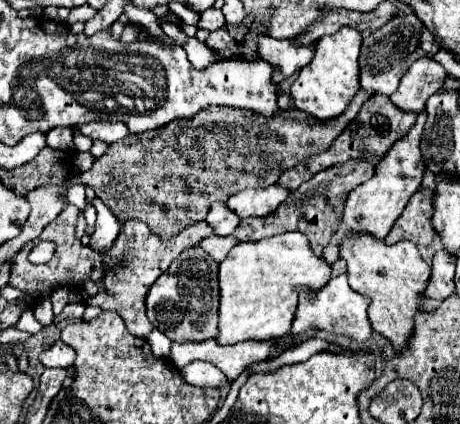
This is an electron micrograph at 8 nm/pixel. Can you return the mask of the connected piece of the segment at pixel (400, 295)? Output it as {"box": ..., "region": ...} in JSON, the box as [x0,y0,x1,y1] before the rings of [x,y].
{"box":[340,234,430,354],"region":[[[352,234],[350,240],[344,240],[340,252],[348,264],[348,282],[356,292],[370,298],[372,328],[392,342],[394,352],[404,354],[414,332],[414,318],[426,312],[422,308],[422,292],[430,280],[430,266],[422,260],[418,248],[412,242],[386,246],[384,242],[372,240],[372,236]]]}

